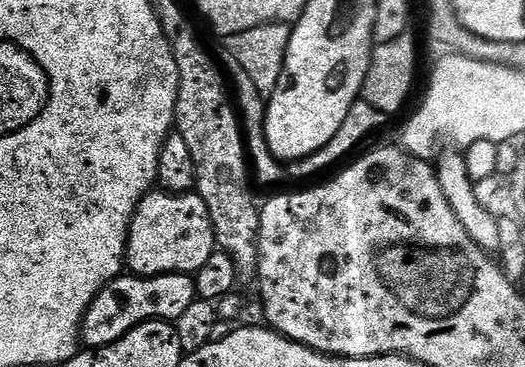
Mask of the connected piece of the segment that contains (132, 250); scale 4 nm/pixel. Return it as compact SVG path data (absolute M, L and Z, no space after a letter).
M197 192L145 194L142 203L130 217L125 265L129 273L139 278L155 278L157 274L194 276L215 251L214 229L208 208Z

